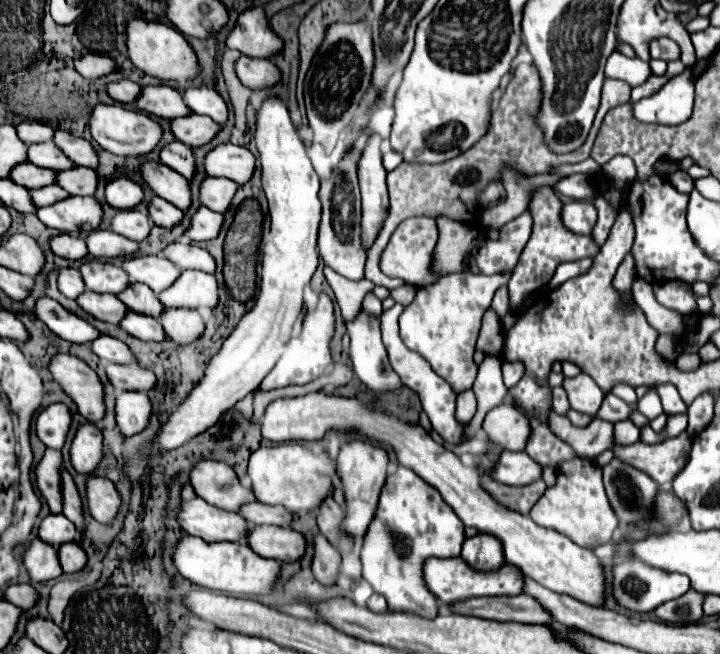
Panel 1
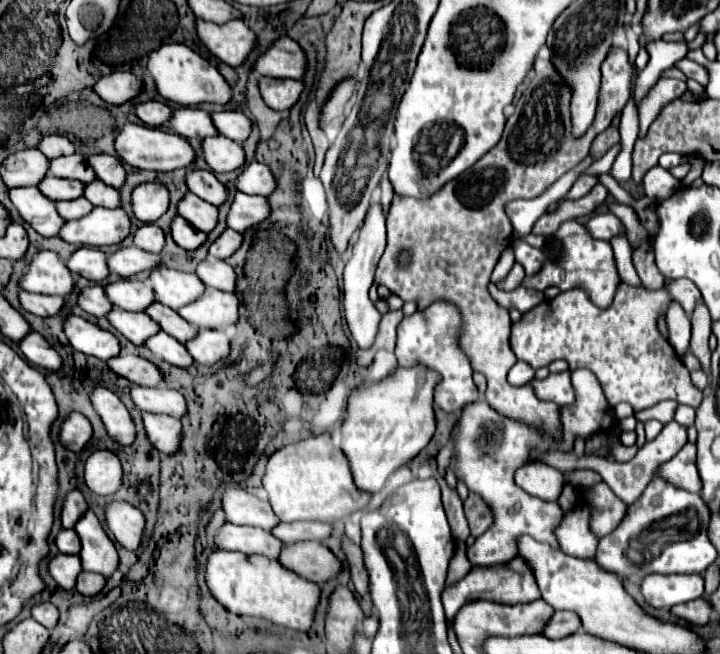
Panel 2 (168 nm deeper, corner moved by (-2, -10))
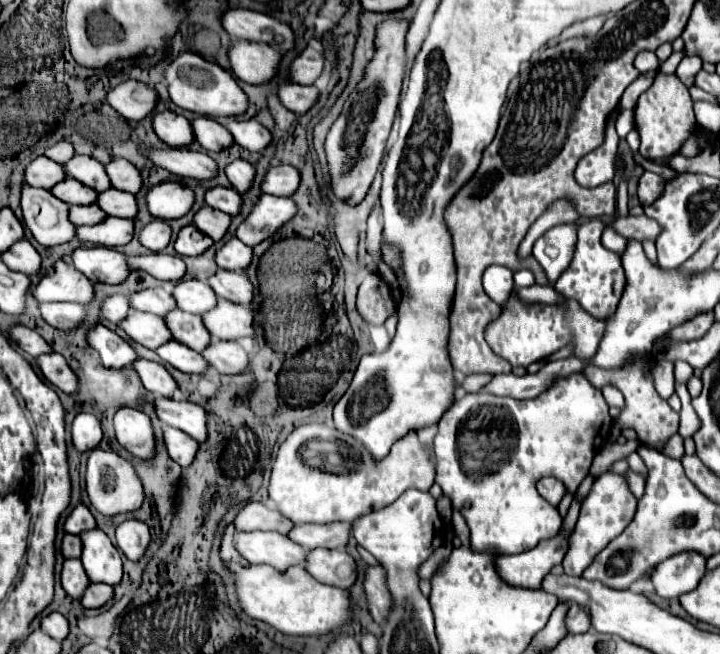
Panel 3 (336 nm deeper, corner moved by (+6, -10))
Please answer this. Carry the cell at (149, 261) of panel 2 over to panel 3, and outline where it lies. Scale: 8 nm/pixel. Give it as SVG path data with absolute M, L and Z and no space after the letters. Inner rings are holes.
M149 253L149 255L135 255L127 259L127 267L131 271L147 271L155 279L163 281L179 281L185 275L185 263L181 257L165 255L165 253Z

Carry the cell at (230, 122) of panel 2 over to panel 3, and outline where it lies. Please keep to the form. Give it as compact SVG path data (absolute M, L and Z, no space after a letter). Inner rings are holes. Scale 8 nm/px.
M231 121L225 125L227 131L233 135L233 141L249 151L263 151L271 143L271 133L257 121Z

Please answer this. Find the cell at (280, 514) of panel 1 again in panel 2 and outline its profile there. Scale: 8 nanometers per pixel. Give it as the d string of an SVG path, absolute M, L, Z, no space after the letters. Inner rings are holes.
M299 521L299 523L281 523L273 529L273 535L283 543L299 543L299 541L321 541L325 543L331 537L333 525L317 523L317 521Z

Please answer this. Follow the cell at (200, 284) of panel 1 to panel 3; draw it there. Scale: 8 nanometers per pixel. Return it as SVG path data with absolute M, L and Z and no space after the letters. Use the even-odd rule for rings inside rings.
M217 299L217 305L203 315L203 325L213 339L237 339L251 335L253 313L249 305Z

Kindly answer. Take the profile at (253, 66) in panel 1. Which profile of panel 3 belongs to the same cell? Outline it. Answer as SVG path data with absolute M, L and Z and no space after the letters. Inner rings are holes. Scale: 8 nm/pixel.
M283 83L277 87L277 97L293 113L305 113L315 101L317 101L317 87L309 85L295 85L295 83Z

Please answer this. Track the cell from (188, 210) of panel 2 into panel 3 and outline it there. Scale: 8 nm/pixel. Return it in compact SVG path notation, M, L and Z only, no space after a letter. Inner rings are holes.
M203 207L193 217L193 225L205 235L209 235L213 241L219 241L225 235L229 223L231 223L231 217L213 207Z

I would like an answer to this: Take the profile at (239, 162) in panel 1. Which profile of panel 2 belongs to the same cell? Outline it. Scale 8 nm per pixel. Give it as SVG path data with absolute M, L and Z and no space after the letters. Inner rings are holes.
M253 161L239 175L237 187L247 195L271 195L277 189L277 181L267 165Z

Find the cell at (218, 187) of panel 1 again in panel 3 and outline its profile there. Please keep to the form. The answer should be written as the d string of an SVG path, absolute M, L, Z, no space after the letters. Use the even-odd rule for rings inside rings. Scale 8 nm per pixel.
M259 195L247 219L237 227L235 235L249 247L261 243L271 233L275 233L283 223L287 223L297 213L295 203L289 197Z

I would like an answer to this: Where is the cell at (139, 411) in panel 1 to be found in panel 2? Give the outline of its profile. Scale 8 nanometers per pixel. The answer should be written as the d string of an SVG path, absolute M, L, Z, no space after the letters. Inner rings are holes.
M143 413L143 423L151 443L165 455L171 455L181 447L181 421L169 415Z

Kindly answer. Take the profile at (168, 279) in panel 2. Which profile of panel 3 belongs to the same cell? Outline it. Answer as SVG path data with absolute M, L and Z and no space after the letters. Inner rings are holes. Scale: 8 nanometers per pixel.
M197 279L179 281L173 287L171 297L175 299L177 309L195 313L195 315L203 315L203 311L209 311L209 307L213 307L213 303L217 303L213 289L205 281L197 281Z

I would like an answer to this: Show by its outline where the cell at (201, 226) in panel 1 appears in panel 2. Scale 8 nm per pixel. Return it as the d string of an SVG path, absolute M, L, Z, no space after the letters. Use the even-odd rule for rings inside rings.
M225 229L223 235L217 241L211 243L209 255L225 261L225 259L229 259L241 247L241 243L243 243L243 235L241 233L233 231L233 229Z

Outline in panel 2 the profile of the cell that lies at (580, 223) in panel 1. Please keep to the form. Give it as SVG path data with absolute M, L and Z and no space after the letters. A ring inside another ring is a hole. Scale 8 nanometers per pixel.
M595 213L595 215L589 219L587 229L591 231L593 237L605 239L605 241L611 241L611 239L617 237L617 235L627 233L627 229L623 227L623 223L621 223L613 213Z

